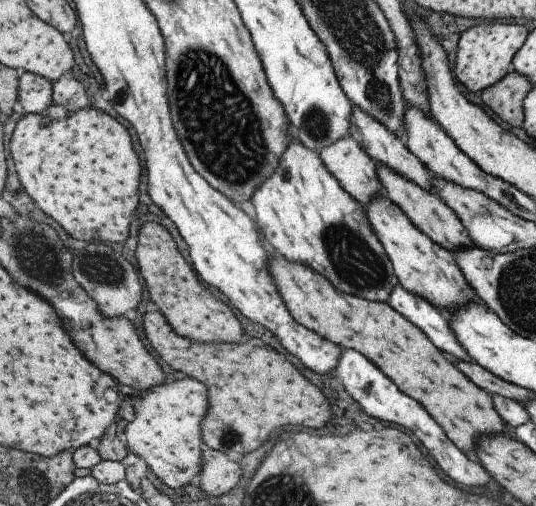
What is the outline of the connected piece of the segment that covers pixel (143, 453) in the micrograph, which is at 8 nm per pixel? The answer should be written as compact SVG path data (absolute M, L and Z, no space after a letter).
M187 376L181 380L168 383L163 382L150 387L149 391L145 390L143 397L134 397L129 400L134 407L134 419L123 430L126 437L124 444L127 451L143 459L147 467L149 467L148 470L167 487L177 489L185 484L189 484L191 477L197 475L200 470L200 451L203 449L200 423L203 415L205 415L205 409L207 409L205 387L199 381L189 379L189 376Z

